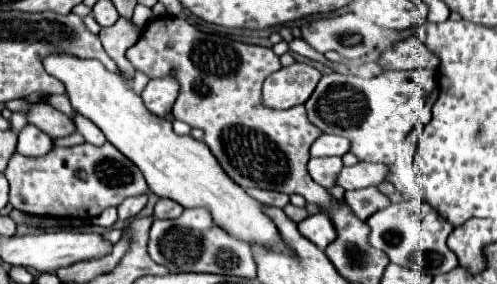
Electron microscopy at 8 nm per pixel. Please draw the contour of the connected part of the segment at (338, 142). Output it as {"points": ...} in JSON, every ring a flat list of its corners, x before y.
{"points":[[320,135,312,149,310,149,310,155,312,157,326,157,326,155,344,155,350,151,350,141,346,137,340,137,340,135]]}

